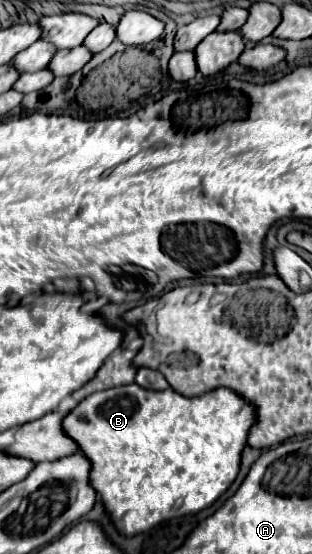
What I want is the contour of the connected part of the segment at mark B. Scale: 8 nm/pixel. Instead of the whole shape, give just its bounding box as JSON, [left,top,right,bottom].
[63,384,253,536]

